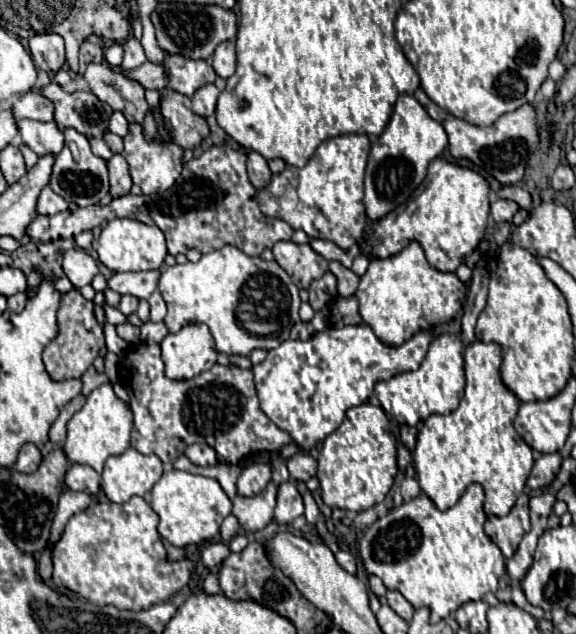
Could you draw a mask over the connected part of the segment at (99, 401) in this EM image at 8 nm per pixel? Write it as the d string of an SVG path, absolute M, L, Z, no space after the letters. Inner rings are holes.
M105 383L87 397L83 409L77 411L67 423L67 439L63 443L63 451L69 461L89 465L97 473L101 473L107 457L121 455L129 447L131 429L133 429L131 409L113 393L111 383Z

